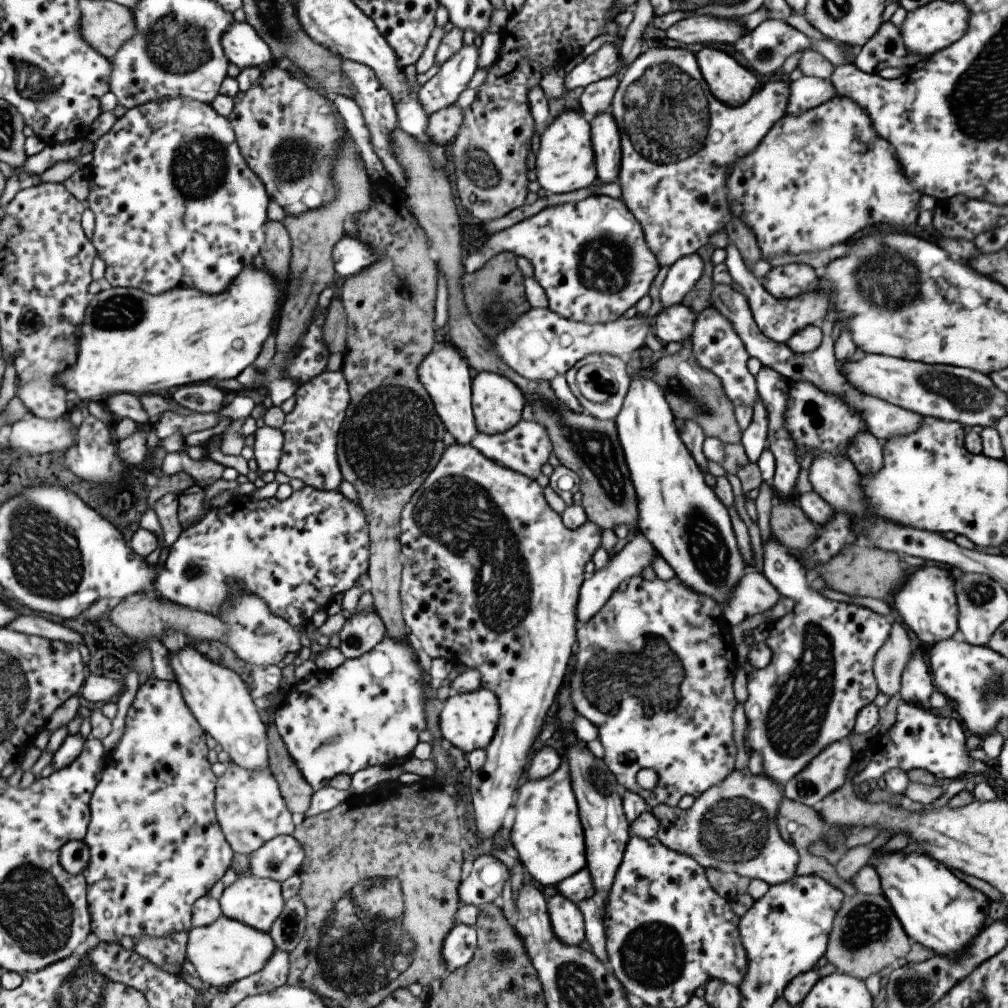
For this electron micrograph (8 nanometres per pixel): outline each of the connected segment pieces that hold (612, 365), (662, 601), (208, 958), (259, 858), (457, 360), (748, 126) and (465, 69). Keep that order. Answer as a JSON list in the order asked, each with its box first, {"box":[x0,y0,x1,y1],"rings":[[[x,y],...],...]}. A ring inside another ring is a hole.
[{"box":[564,354,631,421],"rings":[[[609,354],[588,355],[576,362],[564,375],[567,385],[581,402],[584,412],[603,421],[617,417],[631,385],[626,363],[621,358]]]},{"box":[568,575,739,807],"rings":[[[640,575],[629,580],[625,591],[614,591],[606,604],[601,606],[601,609],[592,618],[578,626],[577,644],[574,650],[577,663],[571,681],[568,683],[571,686],[572,702],[575,704],[578,714],[598,727],[599,740],[605,748],[603,759],[608,768],[616,775],[617,781],[628,791],[639,794],[646,801],[646,804],[652,807],[661,804],[676,807],[680,798],[686,794],[698,798],[705,790],[724,780],[724,777],[735,769],[736,744],[734,743],[732,712],[736,708],[737,700],[733,684],[739,663],[736,659],[736,645],[730,630],[731,625],[723,615],[719,604],[714,600],[704,595],[700,596],[697,592],[685,587],[676,577],[667,581],[658,577],[654,581],[648,581]],[[644,768],[652,768],[657,774],[656,786],[651,791],[645,791],[636,781],[636,774]]]},{"box":[185,914,276,991],"rings":[[[222,914],[210,926],[190,929],[185,952],[202,982],[221,991],[232,983],[262,970],[276,949],[269,932],[256,930]]]},{"box":[249,835,305,883],"rings":[[[278,835],[249,855],[252,875],[283,883],[298,874],[305,852],[294,835]]]},{"box":[418,336,478,445],"rings":[[[440,336],[439,343],[440,348],[430,351],[419,364],[418,376],[430,395],[445,429],[452,434],[455,442],[461,445],[471,444],[471,440],[478,433],[471,405],[471,382],[474,372],[467,359],[444,336]]]},{"box":[610,45,792,267],"rings":[[[681,45],[674,48],[645,48],[622,72],[610,108],[620,131],[618,183],[622,188],[621,199],[641,224],[647,245],[661,267],[670,266],[680,257],[696,253],[708,243],[711,234],[724,230],[731,214],[725,188],[726,168],[752,152],[776,121],[785,115],[792,80],[779,74],[772,77],[739,107],[720,102],[704,82],[697,56],[688,48]]]},{"box":[417,43,479,115],"rings":[[[474,43],[462,45],[456,54],[448,57],[439,66],[436,74],[417,90],[417,99],[428,115],[455,104],[478,70],[478,54],[479,49]]]}]

